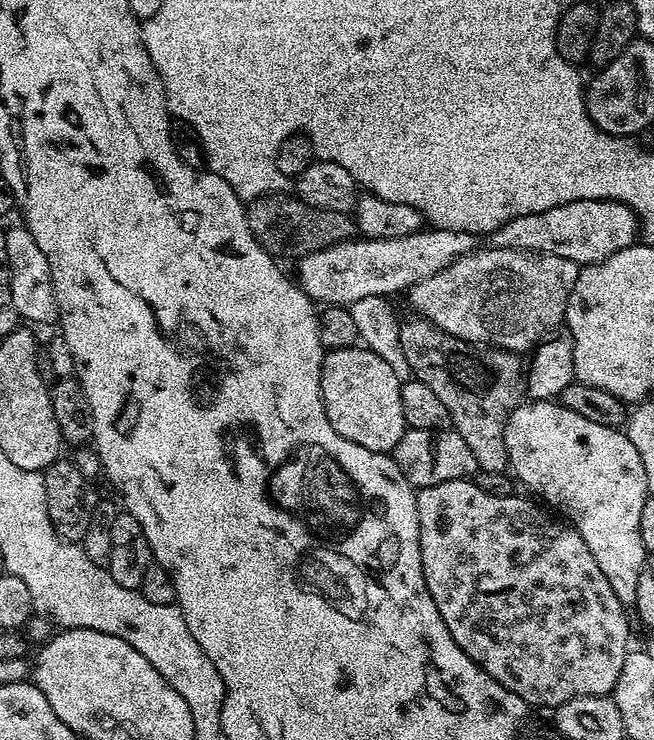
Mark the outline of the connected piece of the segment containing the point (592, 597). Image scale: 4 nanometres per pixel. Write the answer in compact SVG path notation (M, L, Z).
M472 478L438 482L438 486L422 488L416 492L422 570L426 578L426 586L430 590L430 598L434 598L434 606L438 606L438 614L442 614L442 622L446 622L446 630L450 630L454 642L458 642L460 649L482 671L490 674L502 686L506 686L506 690L518 694L518 698L522 698L527 704L537 709L540 707L555 710L559 704L570 702L570 698L606 696L615 693L618 674L622 674L622 662L626 662L630 651L630 645L628 645L629 609L620 601L618 594L614 594L614 586L606 582L606 574L602 574L598 562L594 562L594 554L590 554L590 546L582 542L576 529L559 519L551 520L547 516L549 513L539 503L537 504L531 504L523 495L513 494L508 497L499 497L487 493L486 490L480 489L475 479Z

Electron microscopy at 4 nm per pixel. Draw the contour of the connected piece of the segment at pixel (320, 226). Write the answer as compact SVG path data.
M273 194L260 196L247 205L248 224L257 241L272 253L273 257L288 255L293 258L308 256L332 244L341 244L343 240L353 239L358 229L356 221L349 213L318 210L295 195Z

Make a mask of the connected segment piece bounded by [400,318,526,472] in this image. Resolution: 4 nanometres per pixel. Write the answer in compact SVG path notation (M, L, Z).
M411 319L401 323L400 341L413 377L430 386L442 406L446 406L452 428L474 453L477 469L505 471L509 463L504 431L510 414L522 403L522 389L526 384L526 368L521 357L493 347L469 350L461 340L446 334L428 320Z

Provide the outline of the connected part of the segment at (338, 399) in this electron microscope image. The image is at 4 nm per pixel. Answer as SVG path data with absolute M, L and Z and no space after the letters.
M363 346L325 351L320 367L320 393L326 418L342 438L371 452L391 453L406 431L402 414L402 381L389 364Z

